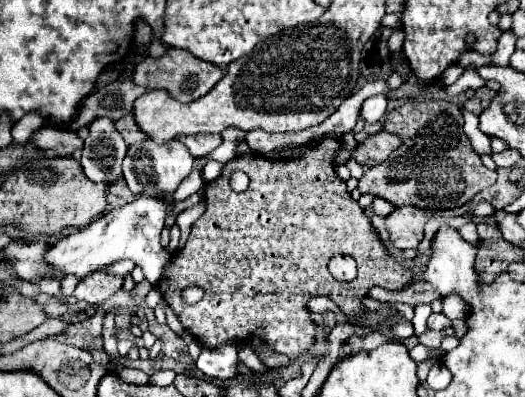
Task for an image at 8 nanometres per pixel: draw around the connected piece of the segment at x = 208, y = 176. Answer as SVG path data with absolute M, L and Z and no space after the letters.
M209 161L202 170L202 177L205 182L211 182L221 174L223 165L217 161Z

